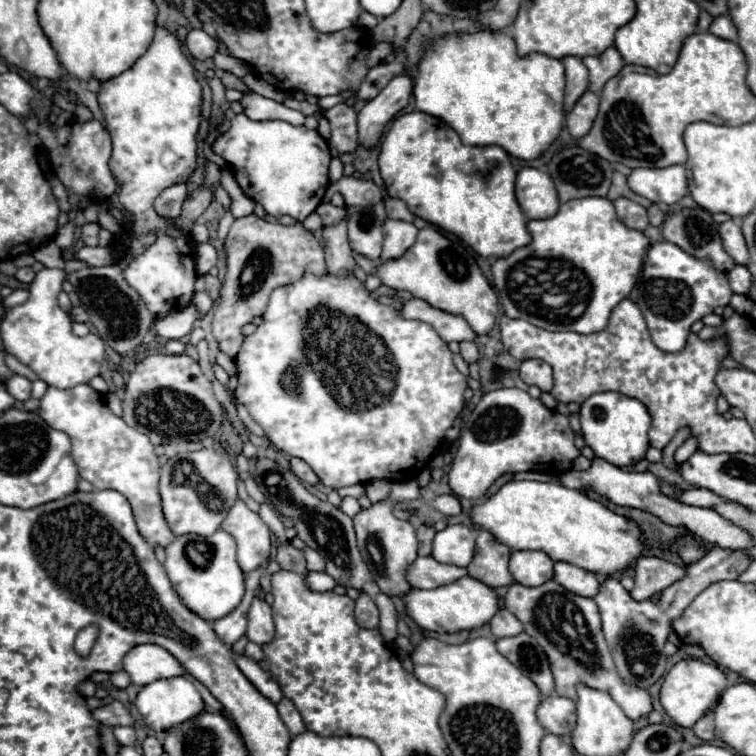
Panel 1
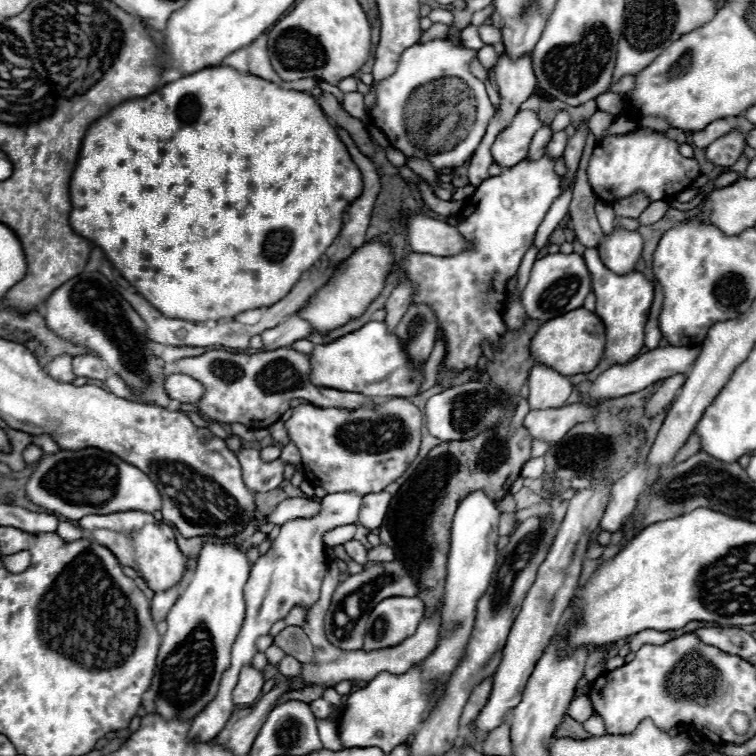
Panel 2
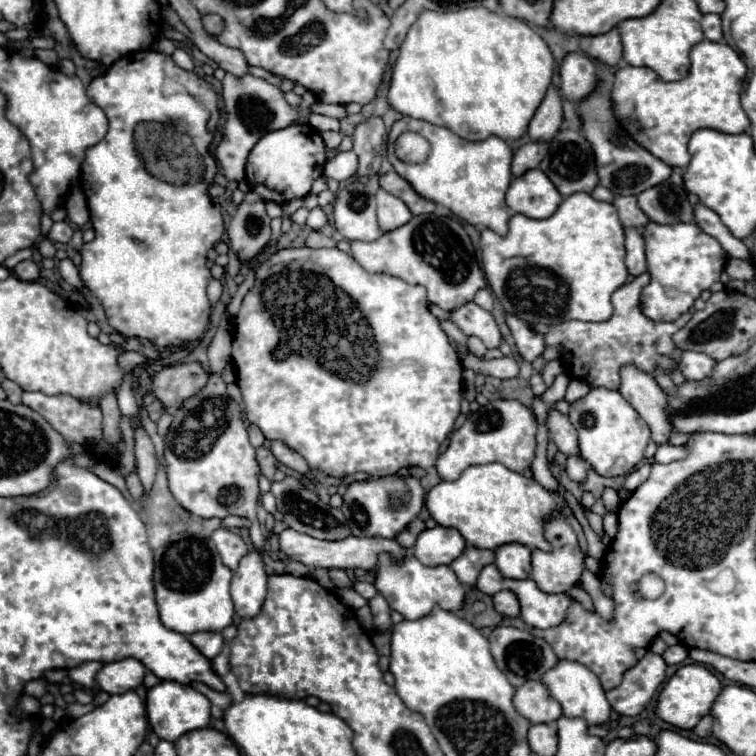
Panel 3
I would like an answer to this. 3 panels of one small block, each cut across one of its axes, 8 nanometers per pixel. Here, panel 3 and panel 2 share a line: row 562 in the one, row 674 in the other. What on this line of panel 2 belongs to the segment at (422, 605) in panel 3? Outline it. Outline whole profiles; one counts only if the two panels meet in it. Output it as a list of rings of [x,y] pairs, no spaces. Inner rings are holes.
[[[414,664],[404,674],[380,672],[368,682],[366,688],[352,692],[346,702],[346,708],[340,716],[340,738],[344,742],[344,748],[378,746],[390,752],[398,744],[404,744],[410,734],[418,730],[426,712],[430,710],[434,688],[434,680],[422,678],[422,664]]]

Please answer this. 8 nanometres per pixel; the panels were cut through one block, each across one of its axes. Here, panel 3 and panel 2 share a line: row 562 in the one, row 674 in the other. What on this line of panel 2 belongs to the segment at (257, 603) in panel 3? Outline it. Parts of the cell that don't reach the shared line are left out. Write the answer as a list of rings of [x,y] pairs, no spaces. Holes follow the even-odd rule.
[[[244,666],[240,672],[238,686],[234,688],[232,700],[236,704],[254,704],[262,692],[262,686],[264,686],[262,672],[256,670],[254,666]]]

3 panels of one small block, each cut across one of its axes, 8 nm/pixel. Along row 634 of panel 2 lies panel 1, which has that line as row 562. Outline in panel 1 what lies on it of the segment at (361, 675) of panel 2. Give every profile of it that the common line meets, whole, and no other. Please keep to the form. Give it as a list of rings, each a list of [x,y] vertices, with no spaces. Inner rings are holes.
[[[294,538],[294,540],[292,540],[292,544],[304,552],[306,562],[308,562],[308,570],[312,570],[312,572],[324,572],[324,568],[326,568],[324,558],[322,558],[316,550],[312,550],[312,548],[304,546],[304,542],[300,542],[298,538]],[[418,556],[406,570],[406,580],[414,588],[434,588],[446,582],[456,582],[462,576],[466,576],[466,568],[440,564],[432,556]]]

